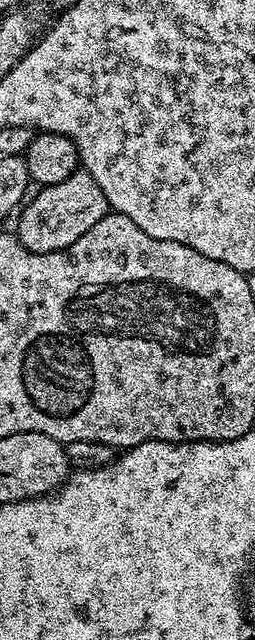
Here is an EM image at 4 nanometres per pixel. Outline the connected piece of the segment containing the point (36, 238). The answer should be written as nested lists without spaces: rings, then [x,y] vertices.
[[[82,169],[65,177],[61,185],[39,187],[36,192],[36,195],[34,192],[26,200],[25,206],[18,212],[20,215],[17,234],[25,249],[38,255],[53,253],[73,245],[77,237],[89,233],[89,229],[93,229],[93,225],[97,225],[97,221],[101,221],[101,217],[109,213],[107,198],[105,193],[101,193],[101,185],[97,185],[90,173]]]

